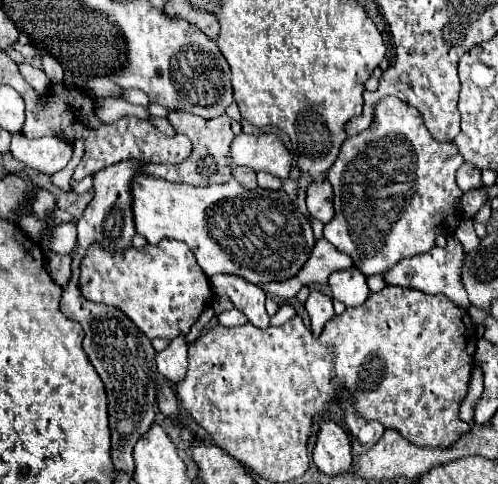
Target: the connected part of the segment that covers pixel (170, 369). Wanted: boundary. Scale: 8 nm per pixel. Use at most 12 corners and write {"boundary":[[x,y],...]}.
{"boundary":[[186,335],[156,355],[158,371],[172,383],[186,373]]}

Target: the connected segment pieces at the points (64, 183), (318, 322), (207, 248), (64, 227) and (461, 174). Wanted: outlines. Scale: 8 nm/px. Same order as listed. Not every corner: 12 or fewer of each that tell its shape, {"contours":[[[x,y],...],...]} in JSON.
{"contours":[[[76,159],[52,175],[54,185],[68,191],[76,169]],[[312,289],[306,299],[314,335],[334,317],[332,297]],[[136,175],[136,233],[208,277],[286,281],[314,249],[282,189]],[[60,223],[50,239],[50,251],[72,255],[76,223]],[[464,163],[458,171],[462,191],[480,187],[480,169]]]}

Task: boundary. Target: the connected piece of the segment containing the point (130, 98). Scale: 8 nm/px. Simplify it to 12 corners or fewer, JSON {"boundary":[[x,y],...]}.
{"boundary":[[122,89],[118,97],[136,103],[148,105],[148,97],[138,89]]}

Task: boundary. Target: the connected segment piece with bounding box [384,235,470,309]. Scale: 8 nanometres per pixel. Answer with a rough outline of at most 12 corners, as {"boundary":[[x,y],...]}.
{"boundary":[[462,243],[398,261],[388,285],[442,293],[470,309],[460,283]]}

